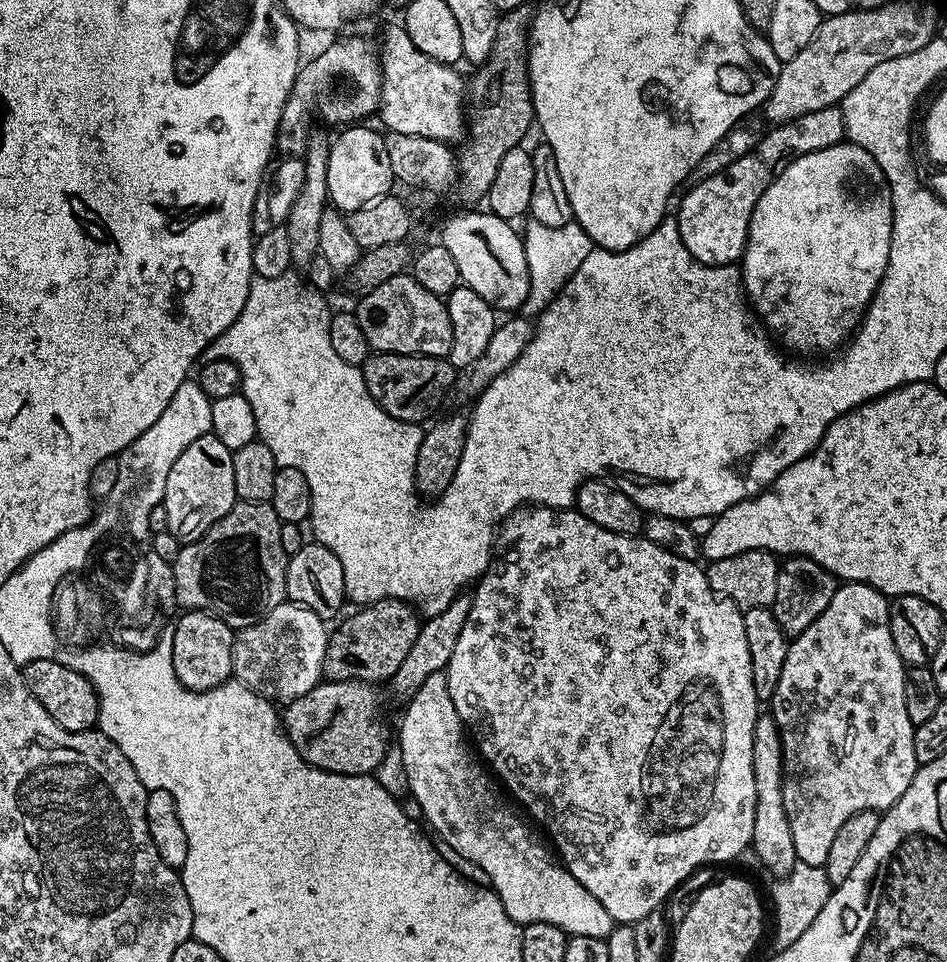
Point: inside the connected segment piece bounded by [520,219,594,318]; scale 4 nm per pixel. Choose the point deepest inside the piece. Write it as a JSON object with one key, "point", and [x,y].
{"point":[553,254]}

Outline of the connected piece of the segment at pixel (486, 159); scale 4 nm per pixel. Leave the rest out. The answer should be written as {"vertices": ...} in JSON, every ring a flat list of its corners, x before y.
{"vertices":[[524,3,514,10,503,13,498,22,498,34,494,34,494,50,490,50,488,59,475,69,476,72,466,84,466,108,470,113,470,138,465,139,459,145,456,156,458,176,462,183,460,192,468,200,483,201,487,197,490,185,494,183,494,177,498,174,498,166,502,163,508,151,521,147,525,143,524,135,533,131,536,111,532,101,532,87,530,86,530,74,528,73,528,30,532,27,534,8,531,3]]}

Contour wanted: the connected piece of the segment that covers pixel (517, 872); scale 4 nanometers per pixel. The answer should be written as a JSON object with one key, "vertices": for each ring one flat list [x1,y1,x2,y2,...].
{"vertices":[[444,672,430,674,430,678,426,678,412,699,407,701,405,708,408,709,400,720,398,747,402,762,405,763,408,792,411,798,413,796,416,799,421,814,428,819,427,827,437,837,440,835,462,859,477,864,488,875,487,883,498,894,506,914,510,914,515,924,523,926,534,922,550,922,550,926,558,926,569,936,607,940,614,922,606,906,602,906,602,902,598,902,598,898,594,898,594,894,590,894,590,890,586,890,586,886,582,886,582,882,578,882,578,878,568,872,545,841,545,845,540,841,541,833,521,815,495,775,474,751,462,718,458,718,458,710,454,710,454,698,450,698,447,675]]}

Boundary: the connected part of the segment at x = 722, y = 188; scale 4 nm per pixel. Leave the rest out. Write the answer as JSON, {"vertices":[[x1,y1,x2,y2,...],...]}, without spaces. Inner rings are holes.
{"vertices":[[836,106,814,110,810,114,802,114,798,118,786,121,785,124,777,124,769,129,768,133,765,131,761,135,754,150,742,154,742,158,738,158,738,162,730,162,730,166,726,166,718,174,705,180,695,181,691,185,693,188,684,197,682,197,683,195,679,197,679,200,681,199,680,209,674,213,674,219,686,250,690,250,690,254,698,262,736,264,743,257,744,248,748,244,750,218,754,214,754,206,758,206,758,198,762,198,762,194,770,186,770,182,774,182,774,178,778,178,778,174,782,174,782,170,786,170,786,166,790,166,790,162,802,158,802,154,810,154,814,150,826,150,826,146,841,143,846,136,844,119,839,107]]}

